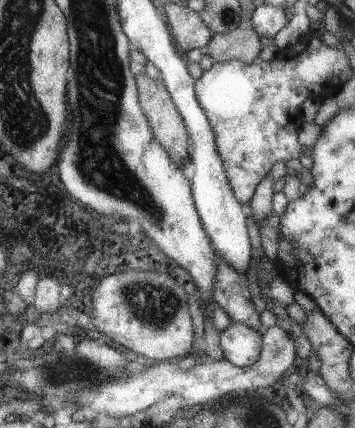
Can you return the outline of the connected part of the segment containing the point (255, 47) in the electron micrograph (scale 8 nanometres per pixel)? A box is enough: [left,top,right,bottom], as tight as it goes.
[203,17,263,65]

